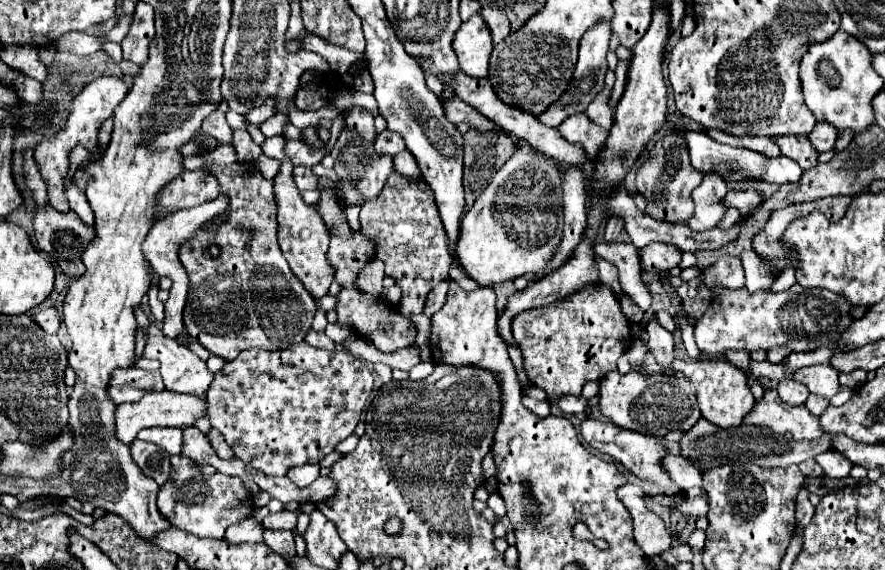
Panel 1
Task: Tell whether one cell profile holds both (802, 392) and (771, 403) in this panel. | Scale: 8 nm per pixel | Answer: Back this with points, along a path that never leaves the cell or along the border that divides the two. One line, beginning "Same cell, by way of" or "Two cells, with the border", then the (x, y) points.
Two cells, with the border (774, 386), (777, 390), (777, 393), (781, 396), (781, 399), (785, 403), (788, 403), (792, 406), (799, 406), (805, 404)

